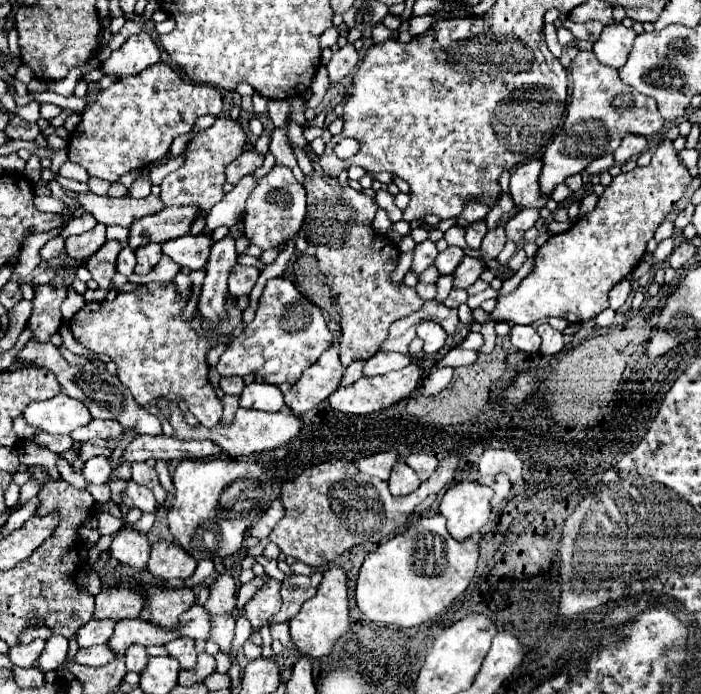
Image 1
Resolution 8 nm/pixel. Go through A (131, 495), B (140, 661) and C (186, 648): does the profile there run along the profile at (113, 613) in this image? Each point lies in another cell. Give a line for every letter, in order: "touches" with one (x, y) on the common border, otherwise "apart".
A: apart
B: apart
C: apart

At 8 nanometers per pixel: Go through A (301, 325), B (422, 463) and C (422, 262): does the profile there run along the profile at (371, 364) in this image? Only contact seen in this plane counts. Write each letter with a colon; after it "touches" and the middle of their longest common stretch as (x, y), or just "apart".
A: apart
B: apart
C: apart

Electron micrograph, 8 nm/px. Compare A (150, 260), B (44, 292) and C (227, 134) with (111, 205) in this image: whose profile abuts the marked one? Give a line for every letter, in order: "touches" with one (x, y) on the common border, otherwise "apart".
A: apart
B: apart
C: touches (162, 201)

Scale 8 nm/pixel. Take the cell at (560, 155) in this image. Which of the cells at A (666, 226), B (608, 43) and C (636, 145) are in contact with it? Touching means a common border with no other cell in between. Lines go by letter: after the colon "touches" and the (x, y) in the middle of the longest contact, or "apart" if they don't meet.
A: apart
B: touches (603, 63)
C: touches (626, 135)

